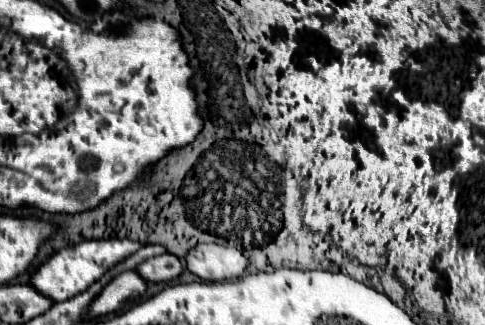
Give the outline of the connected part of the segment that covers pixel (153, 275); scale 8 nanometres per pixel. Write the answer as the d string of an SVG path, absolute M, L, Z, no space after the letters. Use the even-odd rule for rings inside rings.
M162 254L162 256L154 256L138 264L136 272L146 282L166 282L166 280L176 278L182 272L182 268L184 268L182 260L178 260L172 254Z

